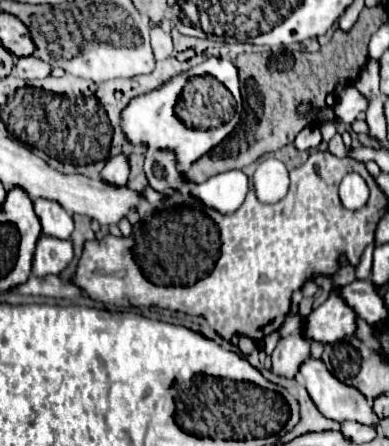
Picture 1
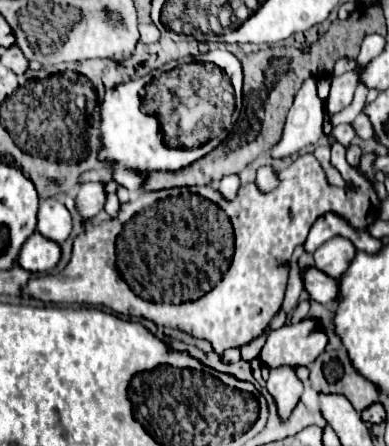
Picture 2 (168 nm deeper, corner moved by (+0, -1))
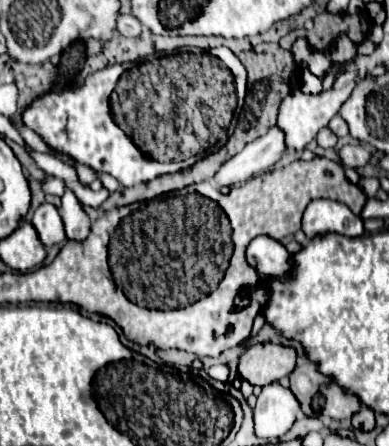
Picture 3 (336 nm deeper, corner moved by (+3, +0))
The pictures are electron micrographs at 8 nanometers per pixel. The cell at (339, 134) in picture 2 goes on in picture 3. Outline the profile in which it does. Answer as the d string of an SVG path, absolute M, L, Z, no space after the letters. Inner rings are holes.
M322 129L320 133L318 133L318 137L316 137L316 141L318 141L318 145L320 147L336 147L338 145L338 137L336 137L336 133L332 133L332 129Z

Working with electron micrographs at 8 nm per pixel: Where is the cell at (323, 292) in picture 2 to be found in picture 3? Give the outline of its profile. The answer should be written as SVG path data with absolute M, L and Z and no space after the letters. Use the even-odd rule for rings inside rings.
M256 237L246 249L246 257L248 263L264 277L290 279L294 275L296 265L292 263L292 255L272 237Z

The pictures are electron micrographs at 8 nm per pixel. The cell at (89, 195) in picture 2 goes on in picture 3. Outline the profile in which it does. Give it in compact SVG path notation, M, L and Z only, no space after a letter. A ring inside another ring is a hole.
M68 189L62 197L62 205L60 205L60 215L66 227L66 237L72 241L84 241L90 233L90 219L88 213L84 211L82 203L78 201L78 197Z

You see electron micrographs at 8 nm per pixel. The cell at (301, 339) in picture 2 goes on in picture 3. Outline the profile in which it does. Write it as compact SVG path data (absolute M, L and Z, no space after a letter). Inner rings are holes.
M274 343L252 345L238 363L238 375L252 385L268 385L290 375L296 367L296 349Z

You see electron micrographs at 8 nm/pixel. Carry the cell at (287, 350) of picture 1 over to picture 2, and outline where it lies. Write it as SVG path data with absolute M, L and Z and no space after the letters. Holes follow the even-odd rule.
M281 366L277 370L271 370L269 380L267 380L267 392L273 396L279 420L285 422L291 416L291 412L295 410L297 402L301 400L303 384L295 376L293 368Z

